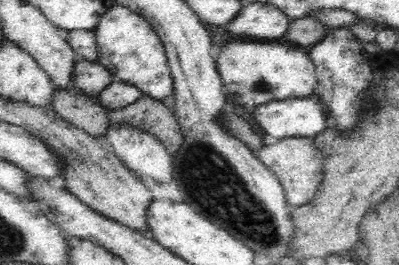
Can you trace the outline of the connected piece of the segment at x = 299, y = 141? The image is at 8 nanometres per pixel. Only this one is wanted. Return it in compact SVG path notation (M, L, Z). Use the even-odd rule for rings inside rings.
M310 137L282 138L275 144L265 145L257 154L261 162L279 177L290 207L309 204L315 198L323 180L323 153L309 139Z

